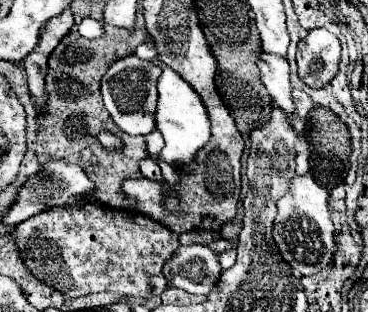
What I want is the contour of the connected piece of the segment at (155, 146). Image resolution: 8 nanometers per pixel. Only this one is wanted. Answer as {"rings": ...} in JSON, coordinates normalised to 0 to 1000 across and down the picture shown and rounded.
{"rings":[[[418,417],[418,423],[408,423],[408,429],[397,436],[397,455],[402,455],[402,481],[408,481],[408,500],[413,500],[418,513],[429,513],[429,487],[446,474],[446,449],[440,449],[440,429],[435,429],[429,417]]]}

